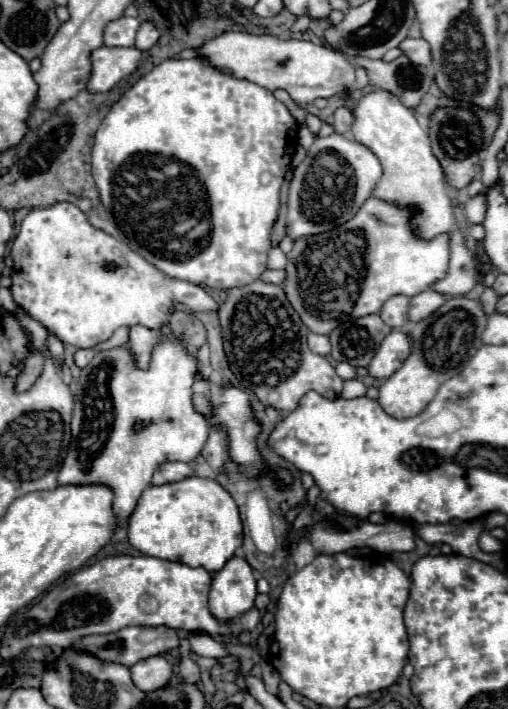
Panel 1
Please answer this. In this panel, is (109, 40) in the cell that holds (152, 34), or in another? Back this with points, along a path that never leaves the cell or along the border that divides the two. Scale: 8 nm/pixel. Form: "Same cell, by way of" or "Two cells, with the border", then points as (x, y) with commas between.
Two cells, with the border (135, 47), (135, 39), (138, 30), (140, 29), (141, 21)

